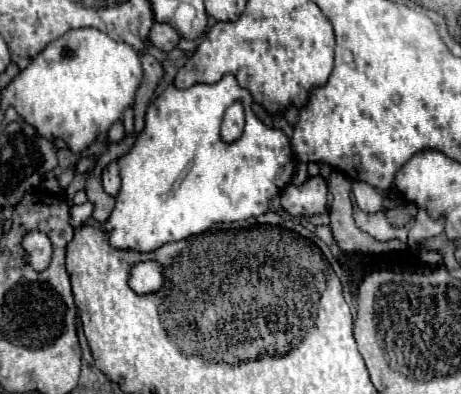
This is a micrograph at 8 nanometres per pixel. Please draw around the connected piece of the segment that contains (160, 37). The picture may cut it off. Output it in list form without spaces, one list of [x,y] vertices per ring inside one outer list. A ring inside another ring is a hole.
[[[154,24],[152,30],[150,30],[152,46],[156,46],[162,52],[174,50],[178,46],[178,40],[180,40],[178,32],[172,26],[168,26],[168,24]]]

